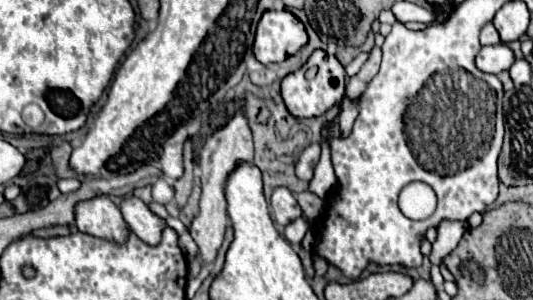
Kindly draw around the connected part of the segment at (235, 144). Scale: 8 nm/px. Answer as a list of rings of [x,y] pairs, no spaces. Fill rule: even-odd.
[[[237,113],[223,129],[217,129],[211,137],[207,137],[203,149],[201,149],[201,159],[199,159],[199,167],[201,167],[201,211],[195,217],[189,233],[193,237],[193,241],[199,247],[199,259],[203,263],[211,263],[217,255],[217,249],[223,243],[223,235],[225,235],[225,227],[227,227],[227,199],[225,199],[225,185],[227,185],[227,173],[235,171],[235,165],[239,165],[239,161],[251,161],[253,159],[253,139],[251,139],[251,131],[247,127],[247,119]]]

